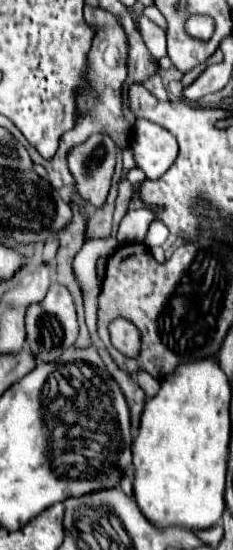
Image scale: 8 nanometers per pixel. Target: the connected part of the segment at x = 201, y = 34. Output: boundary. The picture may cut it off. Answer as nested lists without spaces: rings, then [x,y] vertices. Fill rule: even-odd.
[[[193,16],[187,20],[187,32],[195,38],[207,38],[213,32],[213,20],[203,16]]]

